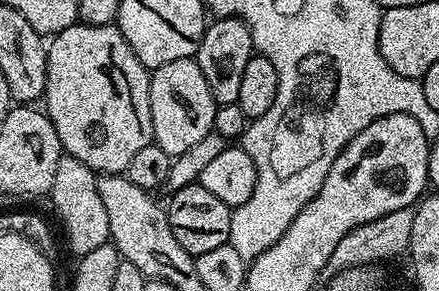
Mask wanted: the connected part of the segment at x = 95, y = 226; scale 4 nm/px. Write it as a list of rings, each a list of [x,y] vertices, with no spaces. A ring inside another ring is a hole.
[[[62,155],[55,170],[55,182],[51,193],[53,208],[65,227],[65,240],[77,258],[91,254],[91,250],[97,249],[98,246],[110,243],[107,209],[103,206],[103,198],[99,198],[98,179],[98,173],[92,172],[74,156]]]

